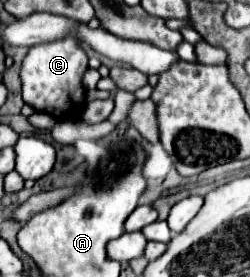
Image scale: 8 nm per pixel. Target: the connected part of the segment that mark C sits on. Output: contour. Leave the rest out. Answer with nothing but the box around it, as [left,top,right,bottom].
[22,39,88,121]

